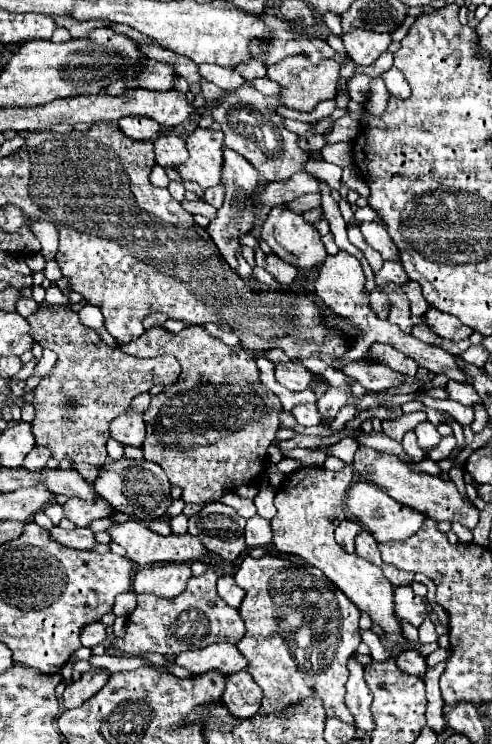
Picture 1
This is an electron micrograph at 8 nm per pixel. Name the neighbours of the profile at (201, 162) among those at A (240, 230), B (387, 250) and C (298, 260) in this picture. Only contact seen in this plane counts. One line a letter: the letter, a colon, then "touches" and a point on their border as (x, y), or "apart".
A: touches (223, 164)
B: apart
C: apart

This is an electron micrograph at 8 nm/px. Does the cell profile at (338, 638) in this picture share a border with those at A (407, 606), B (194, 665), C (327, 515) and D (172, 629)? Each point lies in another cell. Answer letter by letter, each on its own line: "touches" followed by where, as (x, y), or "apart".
A: apart
B: touches (243, 656)
C: touches (324, 574)
D: touches (243, 623)

